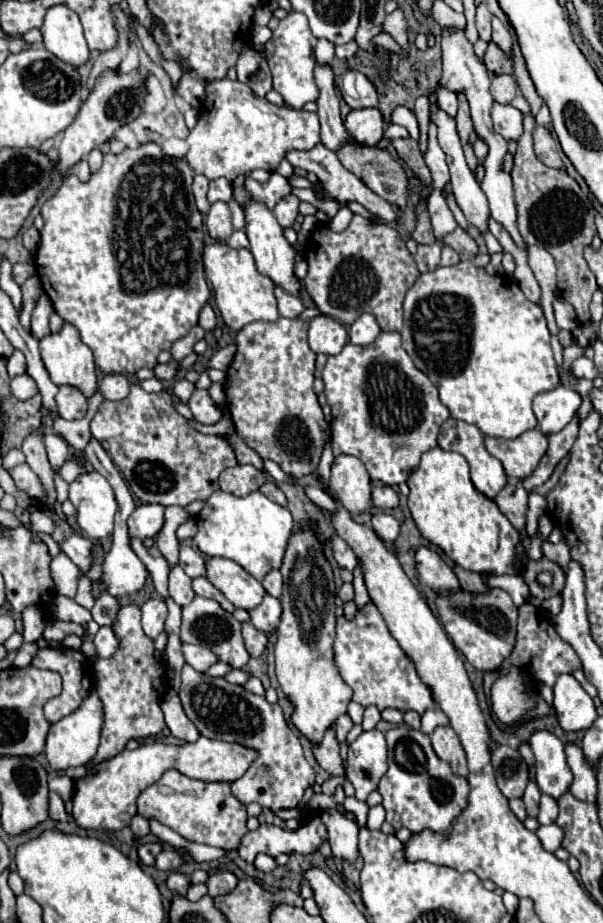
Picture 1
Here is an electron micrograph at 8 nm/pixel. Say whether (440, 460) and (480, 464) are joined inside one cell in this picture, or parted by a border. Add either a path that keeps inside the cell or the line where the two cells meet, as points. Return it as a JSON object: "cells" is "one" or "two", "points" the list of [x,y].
{"cells":"two","points":[[437,446],[443,449],[443,451],[454,451],[463,455],[469,464],[471,481],[475,485],[475,489],[483,493],[483,495],[494,499]]}

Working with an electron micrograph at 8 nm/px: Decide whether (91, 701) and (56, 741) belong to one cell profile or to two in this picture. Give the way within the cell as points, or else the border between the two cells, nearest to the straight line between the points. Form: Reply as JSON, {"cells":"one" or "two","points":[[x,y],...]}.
{"cells":"one","points":[[75,732]]}

